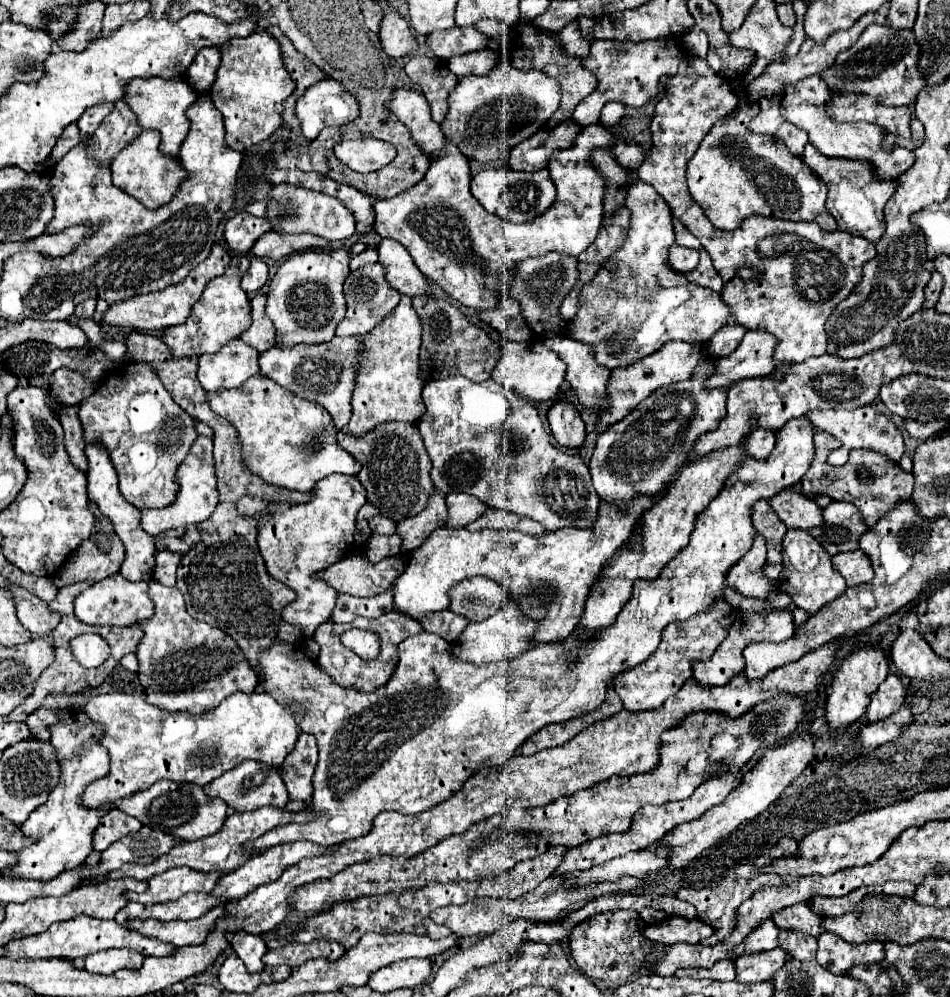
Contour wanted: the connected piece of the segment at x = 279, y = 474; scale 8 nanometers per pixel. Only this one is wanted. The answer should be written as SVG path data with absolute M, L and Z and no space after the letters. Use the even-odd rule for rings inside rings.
M254 376L246 382L244 390L222 390L206 396L210 408L238 430L246 470L260 476L266 484L310 492L318 480L334 472L358 474L360 464L336 440L338 430L330 412L320 404L294 396L274 380Z

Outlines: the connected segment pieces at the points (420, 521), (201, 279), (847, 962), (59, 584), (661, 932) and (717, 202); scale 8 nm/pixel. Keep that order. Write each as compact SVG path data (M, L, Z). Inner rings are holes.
M434 490L430 494L426 508L420 514L406 518L398 524L396 532L402 536L402 552L406 554L416 550L432 534L432 530L444 526L444 522L446 522L444 494L440 490Z
M214 244L210 256L200 262L196 268L190 270L190 274L186 276L184 282L176 284L176 286L170 286L170 288L164 288L160 292L148 292L148 294L140 294L140 296L134 296L130 300L124 300L124 302L118 302L118 304L112 304L110 310L104 314L104 322L110 324L110 326L126 326L126 328L136 328L136 330L150 330L150 332L160 332L160 330L166 330L170 326L176 326L176 324L182 324L192 306L196 304L196 300L200 300L202 296L202 290L206 288L206 284L216 278L216 276L222 276L226 266L230 264L230 254Z
M832 932L818 936L818 964L834 974L844 974L858 964L874 964L884 958L882 942L850 944Z
M88 504L90 506L90 512L94 514L96 518L96 526L94 526L94 532L90 536L90 540L82 542L82 546L74 552L72 558L68 558L62 568L54 574L52 582L56 588L64 588L68 584L74 584L74 582L82 582L82 580L88 580L88 582L100 582L104 578L110 578L114 574L120 572L120 566L124 562L124 544L120 542L120 538L116 536L116 532L112 530L112 524L106 516L102 516L96 508L96 504Z
M668 916L666 920L646 926L644 936L656 944L676 944L676 942L686 942L686 944L698 944L702 938L708 938L714 934L714 928L706 924L700 918L680 918L680 916Z
M746 84L736 88L738 94L738 106L734 114L720 118L708 136L700 142L700 148L692 156L686 168L686 180L688 180L688 190L692 198L698 202L698 206L704 210L704 214L710 218L710 222L720 228L720 230L734 230L746 216L750 214L762 214L762 216L772 216L772 218L782 218L782 220L794 220L794 222L816 222L824 230L836 230L836 220L826 212L826 184L810 170L806 164L800 160L800 156L792 154L782 142L774 140L770 134L754 134L750 132L748 124L750 120L760 112L758 102L748 100L746 96Z

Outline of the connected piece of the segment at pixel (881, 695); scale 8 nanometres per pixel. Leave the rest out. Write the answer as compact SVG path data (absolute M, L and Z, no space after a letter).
M890 674L878 686L878 692L872 696L868 704L868 710L866 710L868 722L878 722L892 716L906 704L906 698L908 698L908 688L896 674Z

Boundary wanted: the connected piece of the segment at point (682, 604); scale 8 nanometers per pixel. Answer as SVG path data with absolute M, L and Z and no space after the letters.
M800 416L788 420L776 434L776 446L770 456L762 460L746 458L742 466L730 476L724 490L710 500L710 504L696 516L694 532L690 534L690 544L662 570L654 580L636 580L632 588L632 598L624 604L614 624L598 630L598 634L582 640L570 634L566 640L556 644L538 644L526 654L502 660L494 664L474 666L454 660L446 640L432 632L420 632L406 638L398 645L400 664L386 686L374 692L358 692L352 688L342 688L330 676L314 664L298 644L272 640L268 648L258 654L260 664L260 688L278 696L278 700L302 700L310 712L302 716L302 732L314 734L320 748L320 760L314 772L314 794L312 806L316 818L304 824L284 824L266 832L254 842L246 842L244 850L266 850L270 846L286 842L314 842L320 846L332 846L346 840L354 840L370 832L374 816L384 810L396 810L402 814L418 814L446 798L450 798L466 778L482 768L484 764L504 764L526 738L530 738L538 728L554 722L566 722L570 718L580 718L586 712L598 708L612 684L612 678L626 670L642 664L660 644L660 634L670 622L688 620L694 614L708 612L716 600L724 598L724 576L726 568L738 562L752 544L756 530L752 526L752 506L758 500L770 500L778 492L792 488L806 474L812 458L814 428Z

